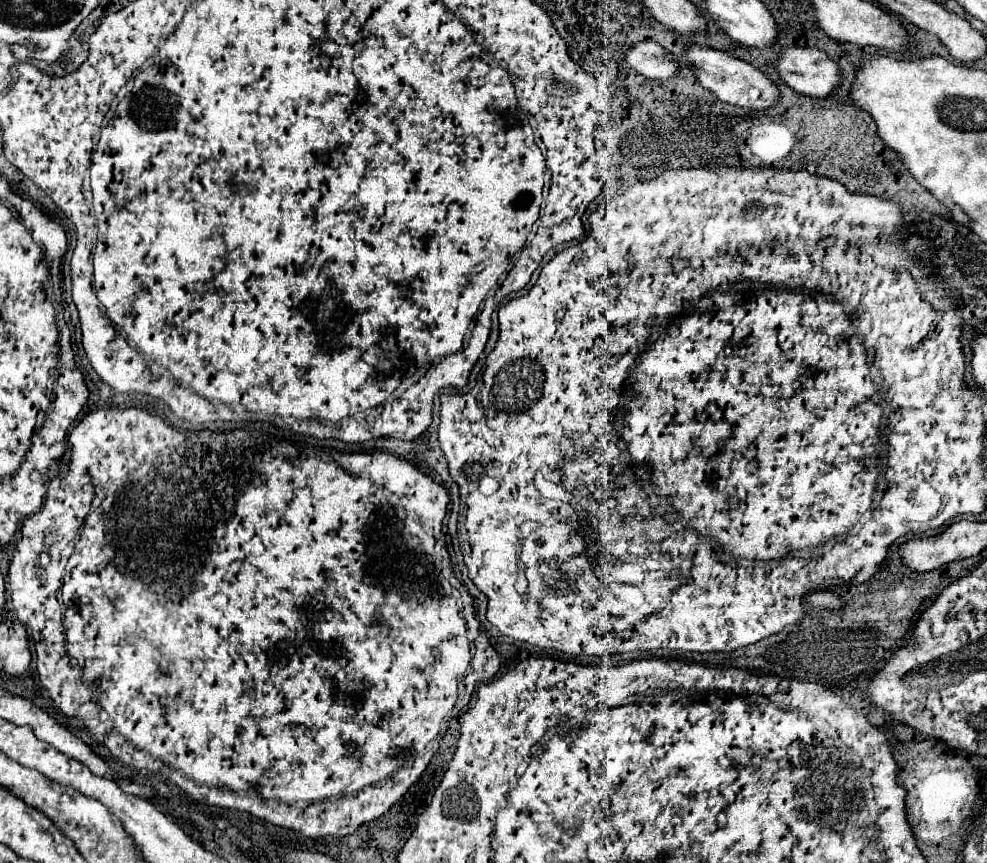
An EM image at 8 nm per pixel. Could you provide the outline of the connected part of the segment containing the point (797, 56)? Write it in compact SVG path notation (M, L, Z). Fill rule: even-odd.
M783 48L775 68L787 86L811 98L827 98L841 84L839 64L817 48Z

